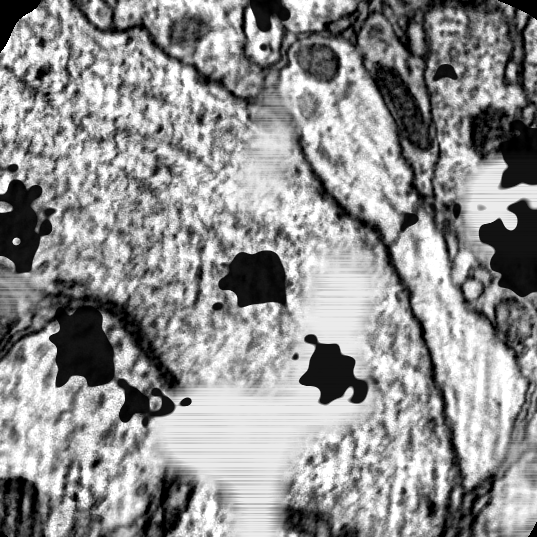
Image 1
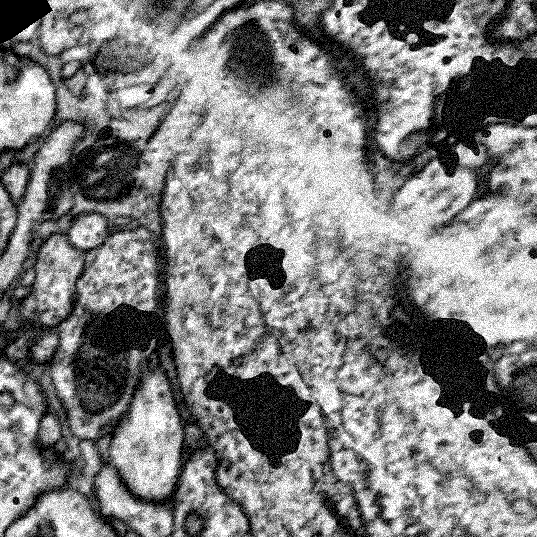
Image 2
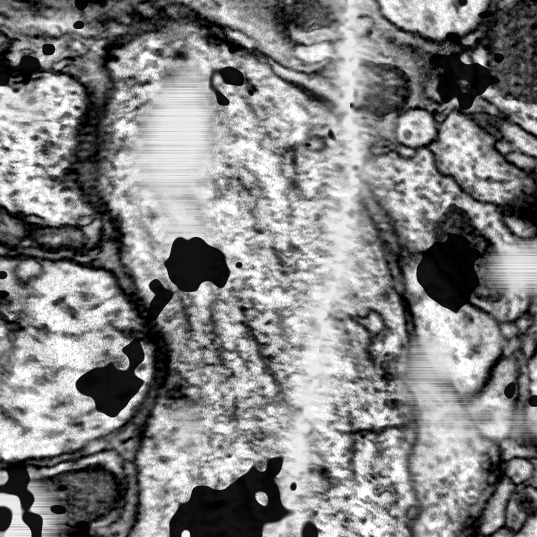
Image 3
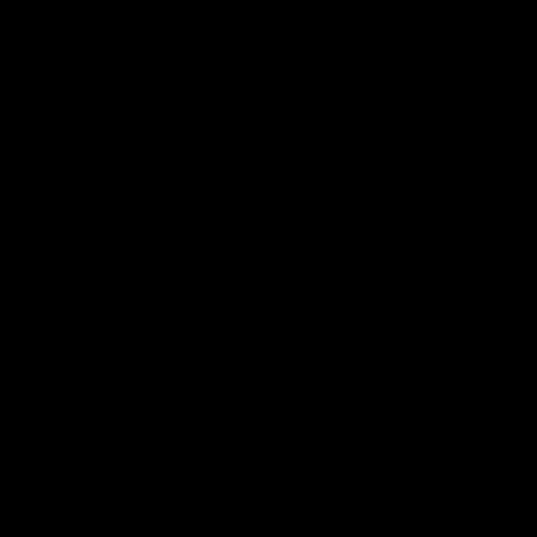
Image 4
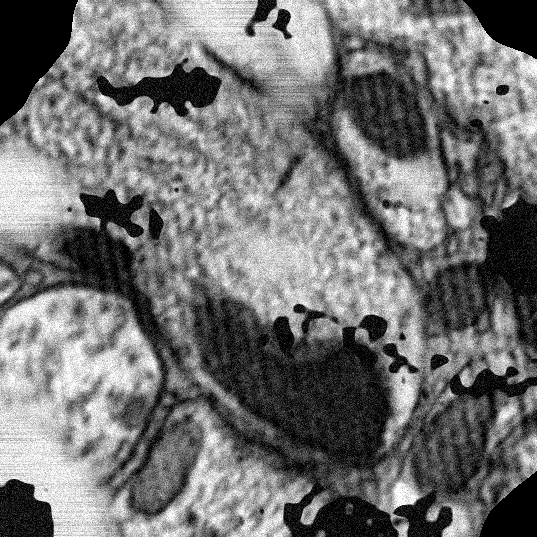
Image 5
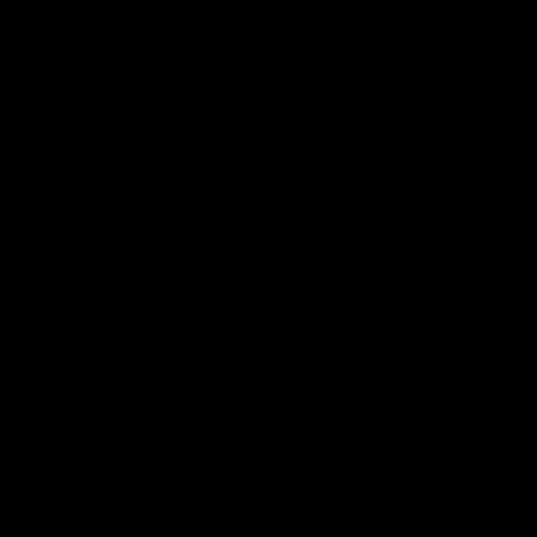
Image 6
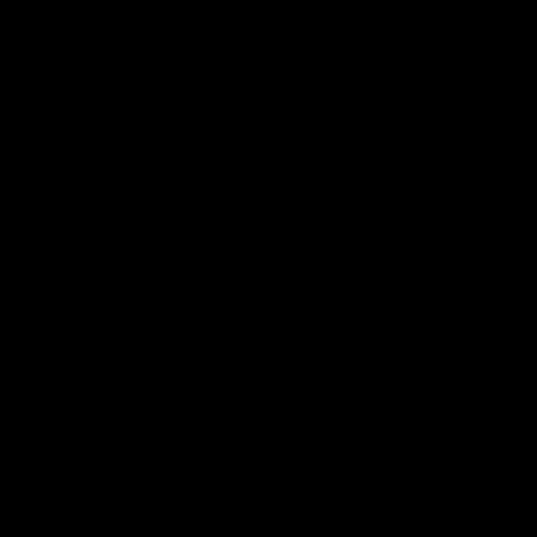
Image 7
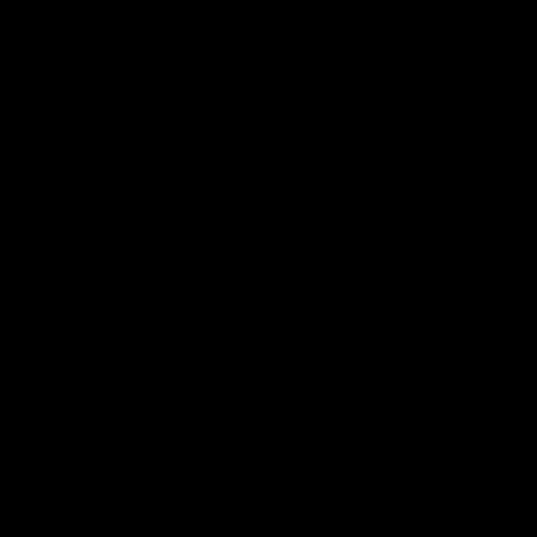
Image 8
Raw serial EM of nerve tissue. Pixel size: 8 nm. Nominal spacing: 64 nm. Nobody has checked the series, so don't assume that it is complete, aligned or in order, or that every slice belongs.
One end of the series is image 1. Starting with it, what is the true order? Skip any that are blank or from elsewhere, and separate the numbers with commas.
1, 3, 2, 5

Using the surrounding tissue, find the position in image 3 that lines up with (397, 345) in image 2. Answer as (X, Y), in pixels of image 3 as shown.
(192, 393)

